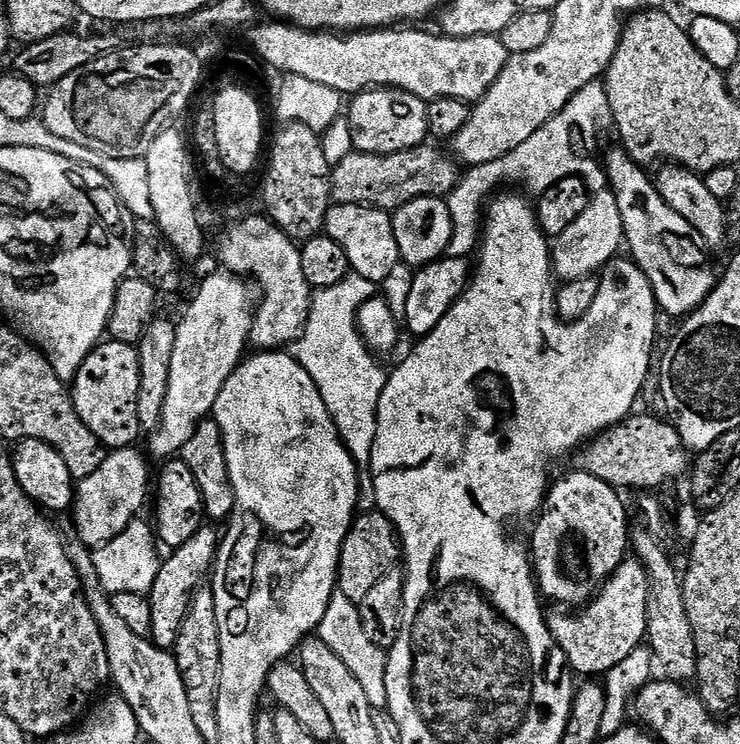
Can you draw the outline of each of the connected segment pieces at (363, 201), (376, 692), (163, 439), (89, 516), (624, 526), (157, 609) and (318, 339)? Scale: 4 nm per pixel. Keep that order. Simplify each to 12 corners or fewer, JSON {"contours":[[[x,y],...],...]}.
{"contours":[[[352,151],[331,169],[332,200],[391,214],[447,198],[447,151]],[[333,595],[318,639],[362,686],[388,702],[389,653],[366,638],[357,601]],[[219,270],[176,324],[152,452],[183,453],[245,359],[254,299]],[[117,448],[74,492],[75,535],[92,550],[137,519],[148,464]],[[572,470],[532,532],[539,591],[583,606],[628,552],[617,489]],[[201,526],[171,549],[148,596],[150,639],[175,649],[192,596],[216,563]],[[377,284],[312,297],[296,360],[341,440],[372,462],[389,377],[357,328]]]}

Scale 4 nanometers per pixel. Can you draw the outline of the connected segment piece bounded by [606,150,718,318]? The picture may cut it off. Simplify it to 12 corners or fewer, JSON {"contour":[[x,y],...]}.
{"contour":[[623,150],[606,173],[656,307],[687,318],[718,272],[708,243]]}

